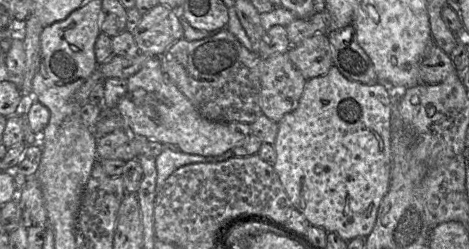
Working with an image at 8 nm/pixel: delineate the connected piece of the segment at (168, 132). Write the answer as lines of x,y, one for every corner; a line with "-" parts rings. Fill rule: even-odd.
159,57
148,60
145,67
127,79
127,91
119,100
116,109
125,121
125,129
133,136
146,137
162,144
174,144
179,150
194,155
219,156
234,148
251,134
250,124
241,122
214,122
204,118
188,98
164,73

